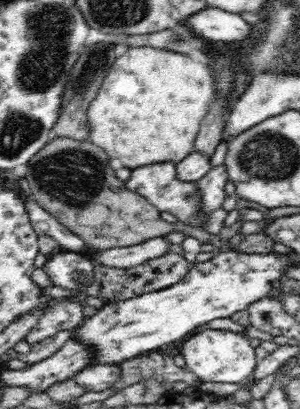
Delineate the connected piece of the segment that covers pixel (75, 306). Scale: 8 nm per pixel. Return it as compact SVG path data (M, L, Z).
M58 301L46 315L42 316L42 319L38 321L38 325L24 335L23 341L34 345L34 343L40 343L48 337L54 337L62 329L70 329L76 326L84 318L82 315L83 307L84 305L79 303Z

